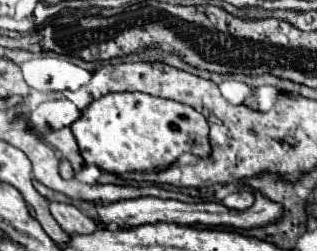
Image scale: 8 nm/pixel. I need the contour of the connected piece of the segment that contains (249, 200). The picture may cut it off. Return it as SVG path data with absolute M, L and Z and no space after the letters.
M246 190L234 192L234 194L226 196L226 198L222 200L222 204L224 204L226 208L230 208L230 210L248 210L248 208L254 204L254 194L252 194L252 192L246 192Z

